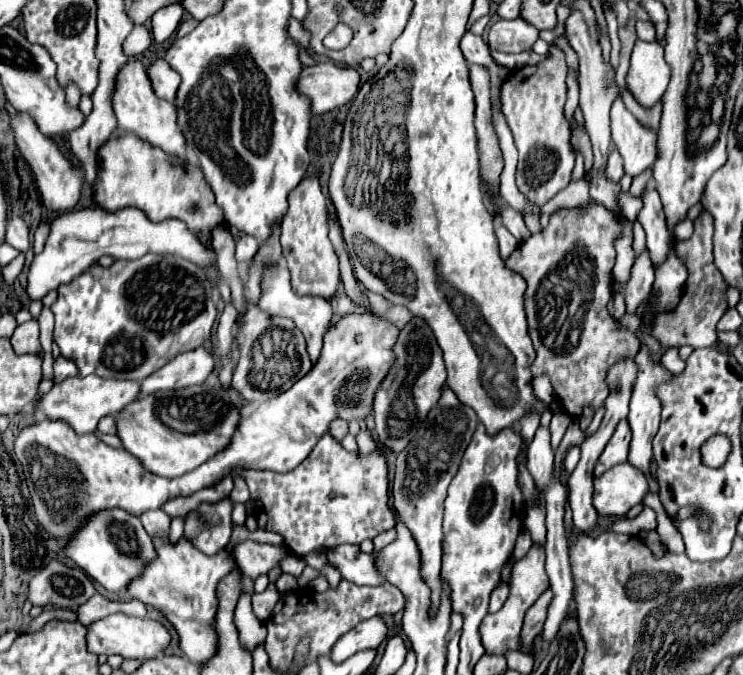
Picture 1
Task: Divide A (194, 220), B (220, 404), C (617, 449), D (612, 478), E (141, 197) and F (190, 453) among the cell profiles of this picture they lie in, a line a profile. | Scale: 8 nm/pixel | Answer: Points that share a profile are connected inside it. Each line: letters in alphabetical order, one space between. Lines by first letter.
A E
B F
C
D

